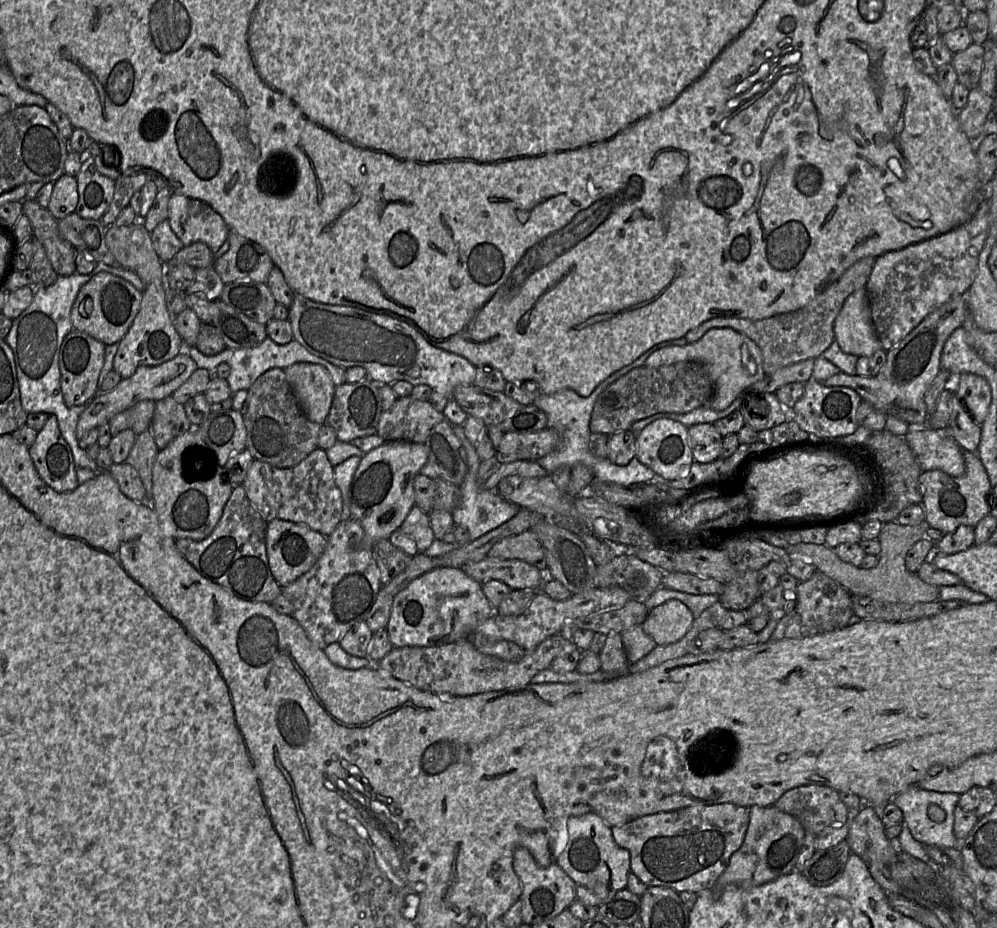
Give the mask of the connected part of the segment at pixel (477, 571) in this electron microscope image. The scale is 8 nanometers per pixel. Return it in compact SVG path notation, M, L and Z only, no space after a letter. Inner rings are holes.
M486 556L481 561L465 564L461 569L480 584L497 580L513 590L537 591L543 586L543 572L522 560Z

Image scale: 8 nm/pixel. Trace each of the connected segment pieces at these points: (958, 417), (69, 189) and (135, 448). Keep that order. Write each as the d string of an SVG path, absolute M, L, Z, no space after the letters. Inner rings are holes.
M955 393L950 399L948 433L963 451L977 452L981 438L981 427L975 422Z
M63 174L54 182L47 210L55 219L61 220L75 212L78 198L76 177Z
M149 428L137 435L125 461L137 470L145 487L148 503L152 492L152 469L158 452L159 449Z

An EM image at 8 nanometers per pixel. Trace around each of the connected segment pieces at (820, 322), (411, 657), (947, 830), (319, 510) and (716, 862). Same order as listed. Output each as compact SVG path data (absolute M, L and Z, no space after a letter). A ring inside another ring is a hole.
M872 256L856 261L836 281L799 310L757 321L735 317L715 317L690 330L685 335L686 341L694 343L712 328L732 328L758 345L763 356L765 374L772 374L783 367L806 359L815 359L822 356L834 341L834 321L839 311L850 294L865 287L874 263L875 258Z
M555 634L542 641L534 650L516 662L505 661L480 652L467 639L441 646L407 646L395 648L377 663L379 670L420 690L439 695L468 696L490 691L521 687L531 682L540 671L572 644L569 635Z
M910 786L902 793L897 794L891 802L902 811L903 823L909 828L912 837L923 846L959 848L960 841L956 839L953 832L954 812L959 799L960 795L956 793L940 793L924 790L917 786ZM930 805L937 805L945 811L945 819L941 823L936 823L929 819L928 808Z
M316 448L298 465L291 468L277 468L266 462L254 459L241 484L252 505L267 521L285 520L302 524L328 537L342 521L342 496L334 480L334 467L328 460L325 450Z
M722 803L649 814L611 830L615 842L630 853L631 872L646 886L699 893L715 887L731 856L741 847L749 821L749 808Z

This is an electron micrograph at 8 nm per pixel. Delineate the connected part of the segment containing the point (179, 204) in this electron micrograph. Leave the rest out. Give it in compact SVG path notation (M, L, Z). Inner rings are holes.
M172 194L168 220L184 246L203 242L214 254L228 238L229 227L222 216L201 200Z

